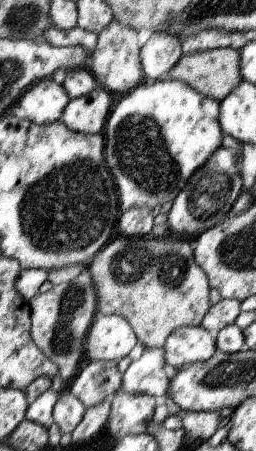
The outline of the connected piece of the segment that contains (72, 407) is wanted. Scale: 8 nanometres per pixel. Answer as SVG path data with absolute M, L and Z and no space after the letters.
M62 390L53 408L53 420L63 434L74 432L86 412L85 404L69 390Z

